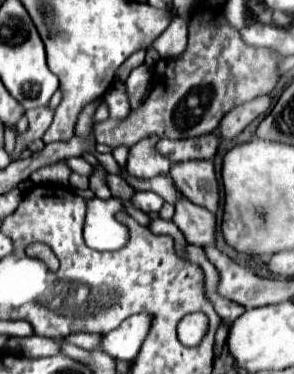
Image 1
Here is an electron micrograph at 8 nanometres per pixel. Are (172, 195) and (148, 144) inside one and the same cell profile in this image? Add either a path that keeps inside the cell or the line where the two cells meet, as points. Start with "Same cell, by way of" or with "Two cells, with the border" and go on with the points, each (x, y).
Two cells, with the border (126, 169), (127, 172), (134, 179), (137, 180), (148, 180), (152, 177), (157, 177), (158, 175), (169, 174)

